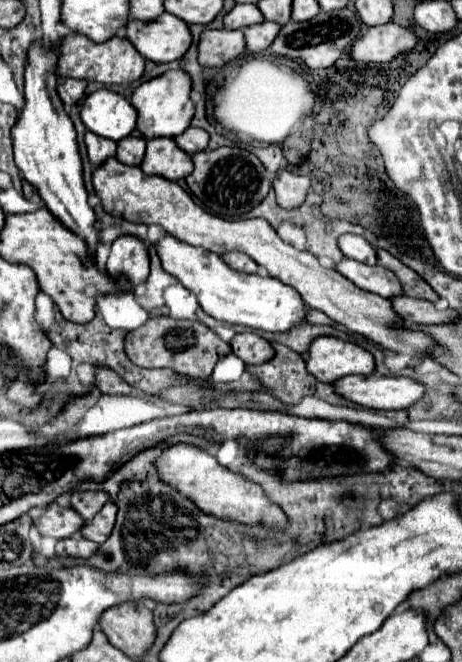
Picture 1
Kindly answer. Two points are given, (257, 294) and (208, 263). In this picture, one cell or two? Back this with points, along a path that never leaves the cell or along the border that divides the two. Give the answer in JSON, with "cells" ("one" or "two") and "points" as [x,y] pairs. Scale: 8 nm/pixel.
{"cells":"one","points":[[233,283]]}

